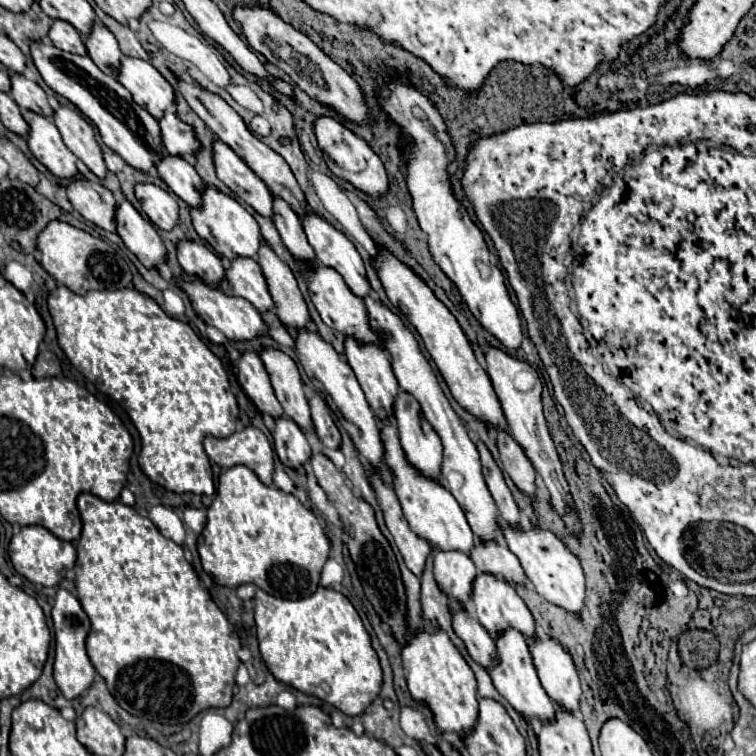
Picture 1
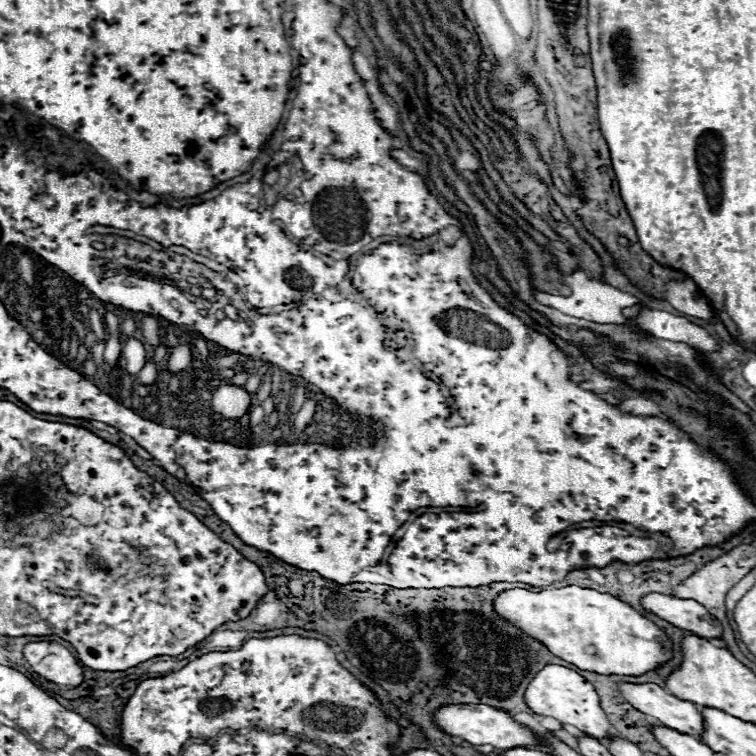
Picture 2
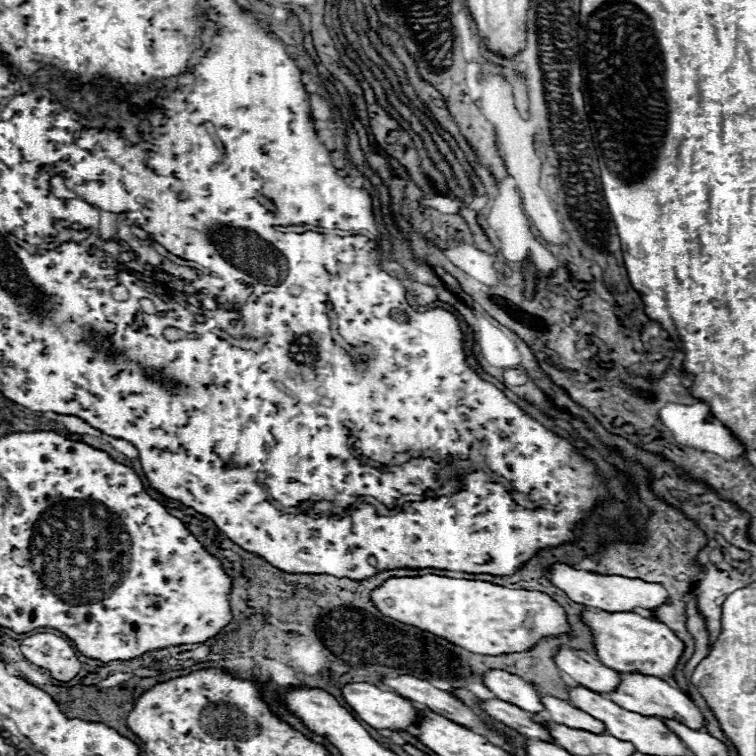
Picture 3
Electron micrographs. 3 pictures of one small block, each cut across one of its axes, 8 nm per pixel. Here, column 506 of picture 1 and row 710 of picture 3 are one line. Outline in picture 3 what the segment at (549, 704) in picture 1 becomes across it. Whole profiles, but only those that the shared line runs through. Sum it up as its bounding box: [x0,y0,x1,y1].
[606,674,704,730]

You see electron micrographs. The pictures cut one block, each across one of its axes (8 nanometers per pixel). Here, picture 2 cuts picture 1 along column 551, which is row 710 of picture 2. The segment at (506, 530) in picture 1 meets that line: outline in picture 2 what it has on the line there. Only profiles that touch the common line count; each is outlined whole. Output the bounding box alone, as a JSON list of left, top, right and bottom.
[524,666,618,740]

